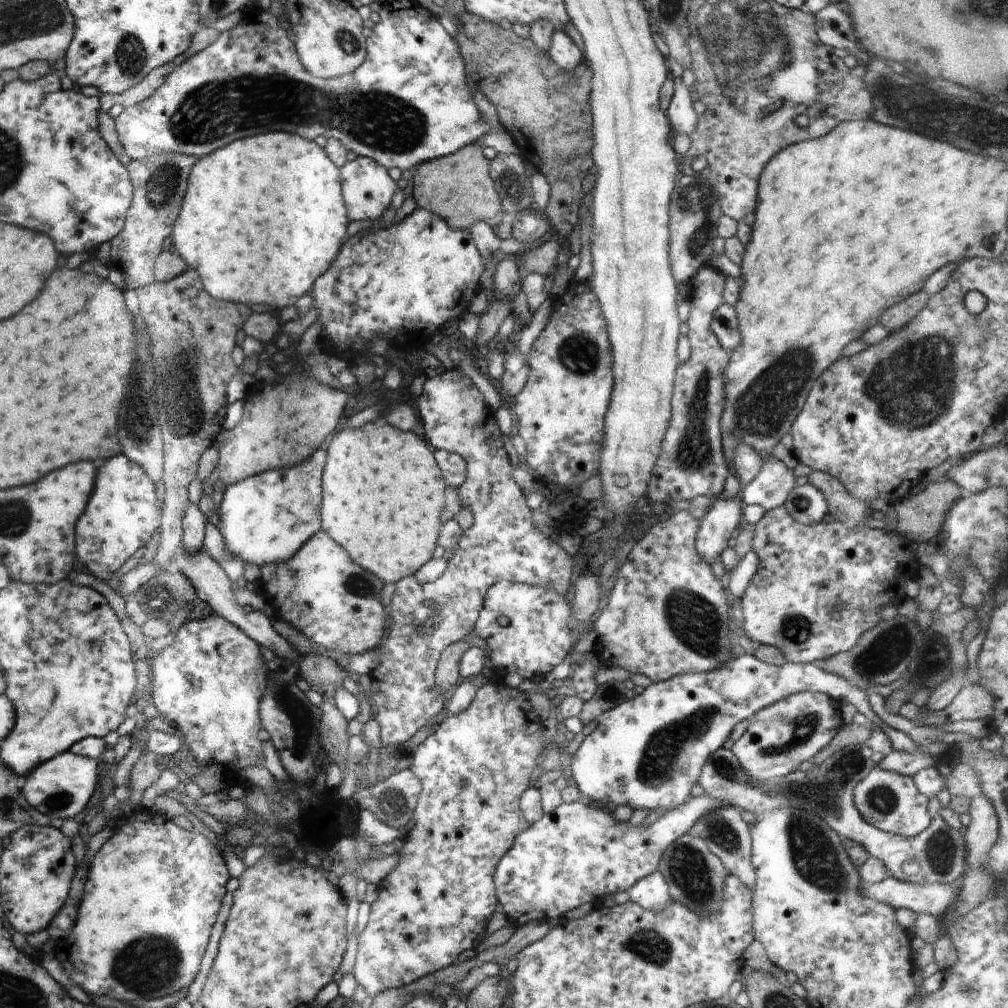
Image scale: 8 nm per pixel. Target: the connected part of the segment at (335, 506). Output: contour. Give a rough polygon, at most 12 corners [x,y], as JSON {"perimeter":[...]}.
{"perimeter":[[414,432],[328,444],[322,530],[383,584],[420,570],[445,483]]}

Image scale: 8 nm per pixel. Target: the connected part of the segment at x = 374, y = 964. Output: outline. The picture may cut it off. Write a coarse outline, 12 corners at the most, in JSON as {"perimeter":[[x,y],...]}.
{"perimeter":[[486,684],[416,748],[422,788],[351,972],[372,998],[458,963],[500,907],[542,754]]}

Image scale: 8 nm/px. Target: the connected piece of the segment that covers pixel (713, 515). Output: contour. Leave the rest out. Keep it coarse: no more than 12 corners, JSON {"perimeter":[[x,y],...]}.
{"perimeter":[[740,495],[715,499],[695,542],[708,566],[743,524]]}

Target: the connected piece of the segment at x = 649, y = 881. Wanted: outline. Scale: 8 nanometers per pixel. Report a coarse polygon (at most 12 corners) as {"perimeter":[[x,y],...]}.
{"perimeter":[[658,870],[627,892],[630,901],[652,912],[674,904]]}

